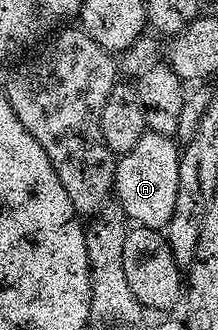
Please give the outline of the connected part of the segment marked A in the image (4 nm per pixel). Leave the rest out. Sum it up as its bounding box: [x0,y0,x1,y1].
[113,132,181,231]

